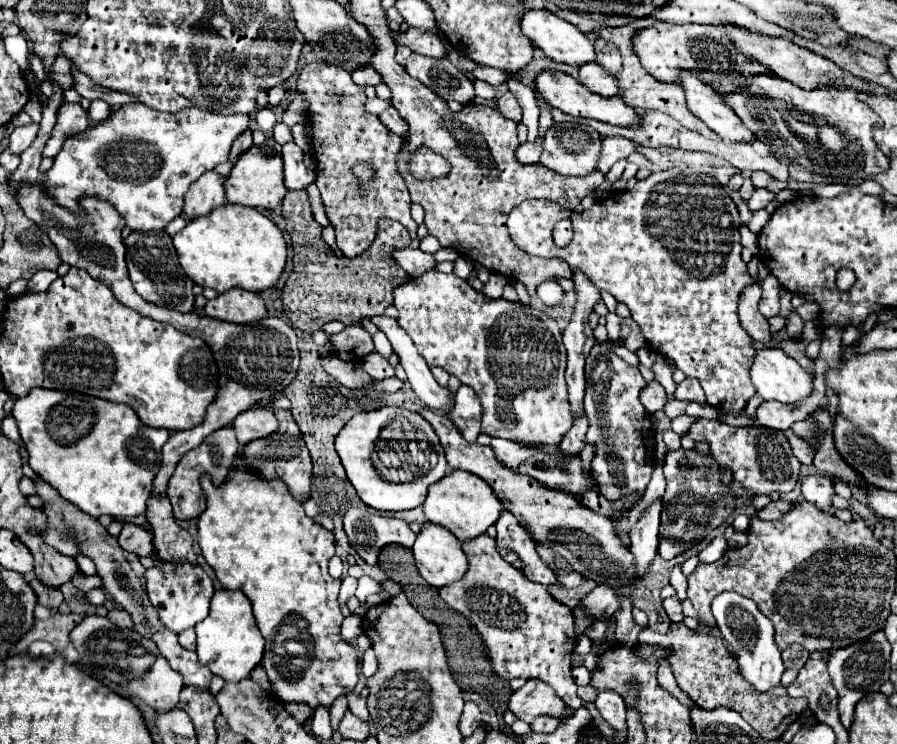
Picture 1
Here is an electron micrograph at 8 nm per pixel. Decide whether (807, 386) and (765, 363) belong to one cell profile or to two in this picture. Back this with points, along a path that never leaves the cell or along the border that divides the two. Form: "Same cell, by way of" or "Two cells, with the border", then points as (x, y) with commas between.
Same cell, by way of (775, 378)

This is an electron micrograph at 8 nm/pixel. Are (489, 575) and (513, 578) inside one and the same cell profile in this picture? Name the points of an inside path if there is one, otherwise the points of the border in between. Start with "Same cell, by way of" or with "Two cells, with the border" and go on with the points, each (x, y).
Same cell, by way of (496, 569)

